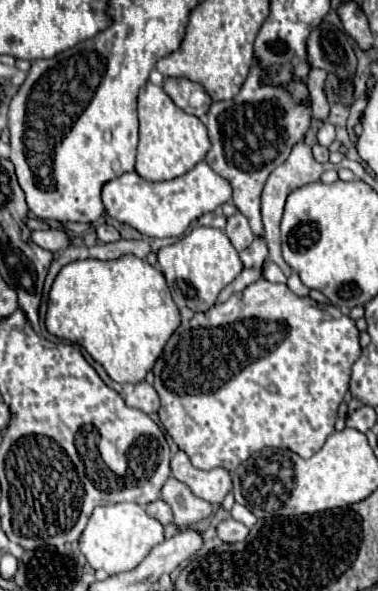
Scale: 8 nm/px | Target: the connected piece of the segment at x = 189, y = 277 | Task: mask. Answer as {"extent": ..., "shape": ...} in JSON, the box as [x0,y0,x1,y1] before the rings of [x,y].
{"extent":[158,226,244,312],"shape":[[[194,226],[182,240],[158,250],[158,264],[162,274],[166,276],[174,302],[176,302],[176,286],[180,286],[186,298],[186,306],[192,312],[210,310],[210,306],[216,304],[220,290],[228,286],[244,268],[228,236],[222,230],[204,228],[204,226]]]}

